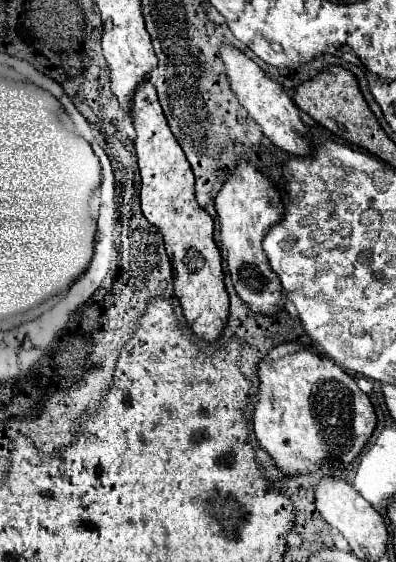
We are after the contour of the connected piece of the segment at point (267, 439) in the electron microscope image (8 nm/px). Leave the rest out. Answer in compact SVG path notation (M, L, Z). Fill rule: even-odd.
M283 343L271 349L269 355L259 363L259 379L261 385L253 415L253 431L261 449L269 453L269 457L275 461L275 467L283 475L305 475L319 471L325 465L333 465L331 469L345 469L357 459L377 425L373 405L357 387L355 379L329 357L313 353L299 343Z

